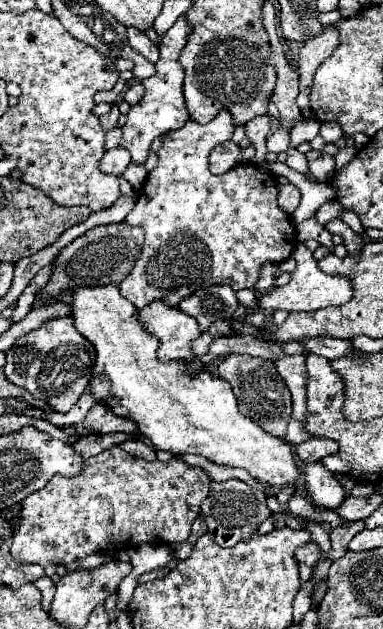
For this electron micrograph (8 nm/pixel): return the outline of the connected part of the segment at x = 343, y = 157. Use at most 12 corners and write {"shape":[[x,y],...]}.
{"shape":[[343,147],[335,157],[337,169],[343,169],[355,157],[357,147]]}

